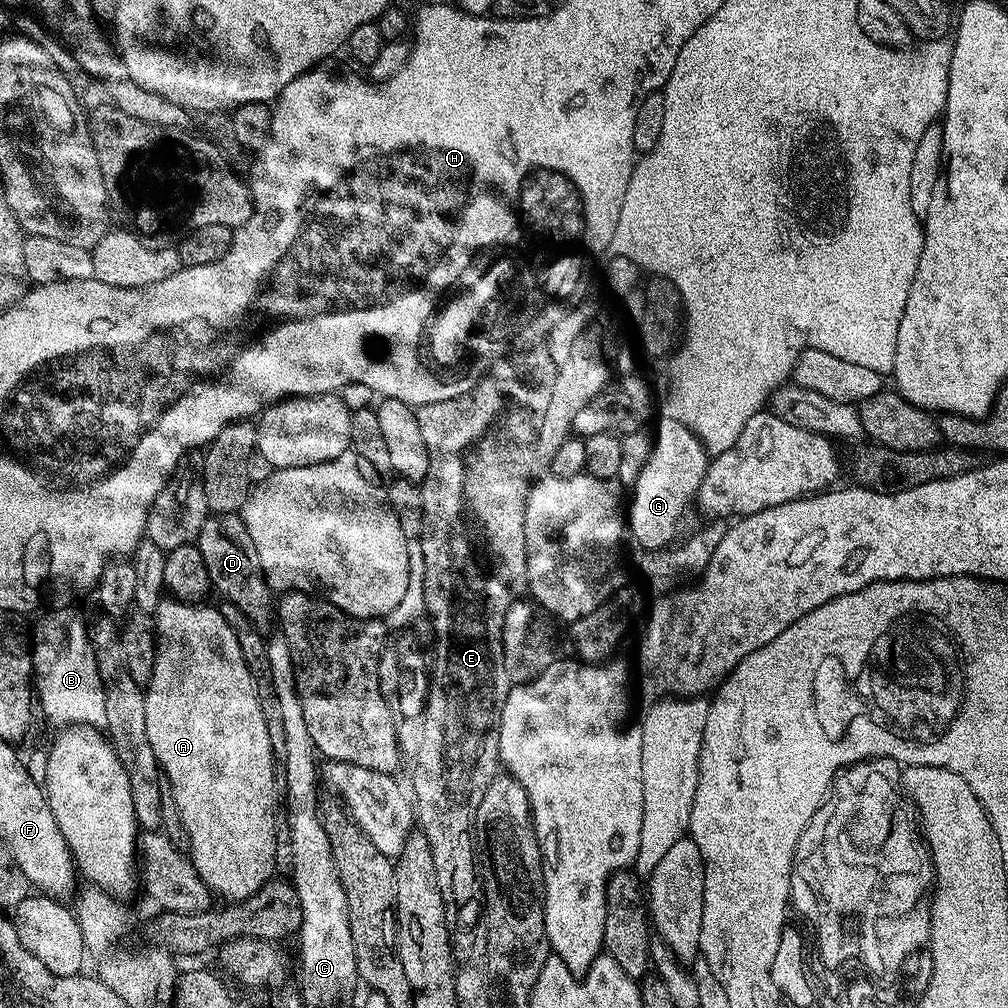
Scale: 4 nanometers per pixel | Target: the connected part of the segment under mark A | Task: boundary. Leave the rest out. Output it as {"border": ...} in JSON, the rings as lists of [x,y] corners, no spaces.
{"border":[[[164,598],[157,603],[154,611],[154,631],[156,633],[156,661],[144,688],[144,706],[146,710],[146,738],[154,758],[160,764],[167,791],[173,796],[181,815],[183,835],[188,840],[187,855],[192,861],[198,878],[204,883],[209,893],[225,896],[228,902],[239,902],[250,898],[267,882],[273,879],[276,868],[276,832],[272,829],[272,739],[270,730],[266,730],[266,718],[262,718],[262,706],[258,702],[256,687],[252,681],[250,670],[246,666],[246,658],[242,658],[242,646],[238,646],[238,638],[234,630],[226,622],[219,607],[201,606],[199,604],[182,604],[179,600]]]}

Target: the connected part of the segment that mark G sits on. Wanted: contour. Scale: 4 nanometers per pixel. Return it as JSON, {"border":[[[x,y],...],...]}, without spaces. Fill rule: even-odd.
{"border":[[[680,419],[664,420],[657,426],[652,453],[632,484],[633,504],[626,508],[630,536],[641,544],[645,553],[664,549],[675,541],[672,539],[679,534],[688,507],[693,507],[709,463],[708,449]]]}

